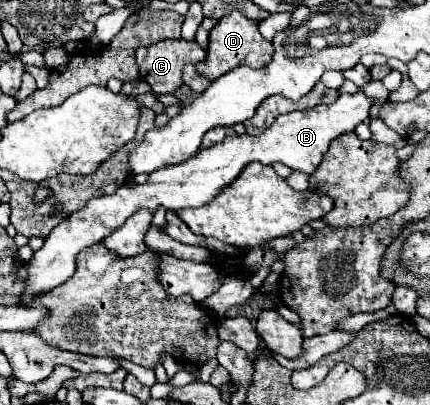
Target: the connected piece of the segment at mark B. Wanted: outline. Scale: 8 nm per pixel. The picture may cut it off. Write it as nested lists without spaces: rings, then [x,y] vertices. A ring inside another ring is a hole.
[[[362,91],[354,95],[340,95],[332,105],[318,105],[308,111],[292,111],[276,119],[274,125],[270,125],[262,135],[228,135],[222,143],[200,149],[194,157],[190,157],[184,163],[168,165],[150,175],[150,179],[144,185],[122,185],[112,195],[94,197],[88,201],[88,205],[70,217],[66,217],[48,237],[40,251],[34,253],[34,257],[24,265],[28,275],[24,279],[24,291],[18,297],[18,305],[32,303],[38,295],[48,293],[50,289],[66,283],[74,271],[76,271],[76,255],[94,245],[94,241],[106,239],[112,231],[124,225],[124,221],[140,207],[150,209],[152,213],[158,209],[158,205],[178,211],[184,207],[204,207],[208,205],[224,187],[228,187],[246,165],[258,161],[262,165],[272,163],[284,163],[296,171],[304,171],[312,175],[316,167],[320,165],[328,145],[332,139],[336,139],[342,133],[354,131],[358,123],[368,119],[372,99],[368,99]]]

